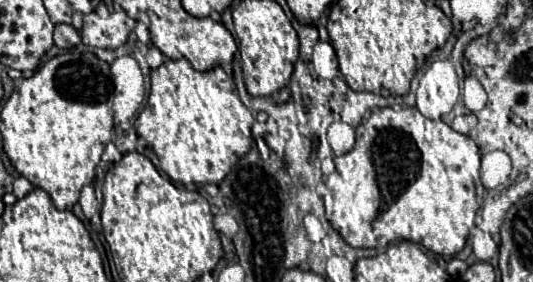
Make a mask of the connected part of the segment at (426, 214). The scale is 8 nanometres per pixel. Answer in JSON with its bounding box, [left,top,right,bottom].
[323,107,487,257]

